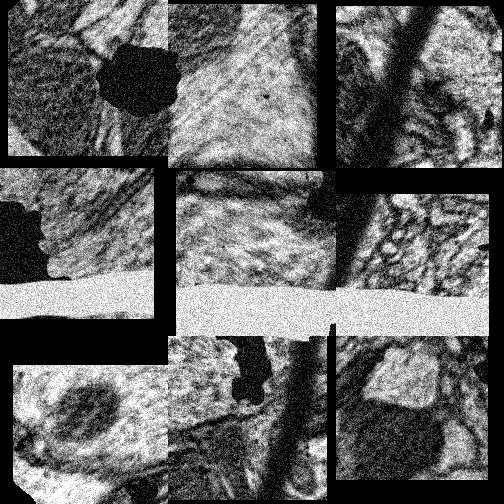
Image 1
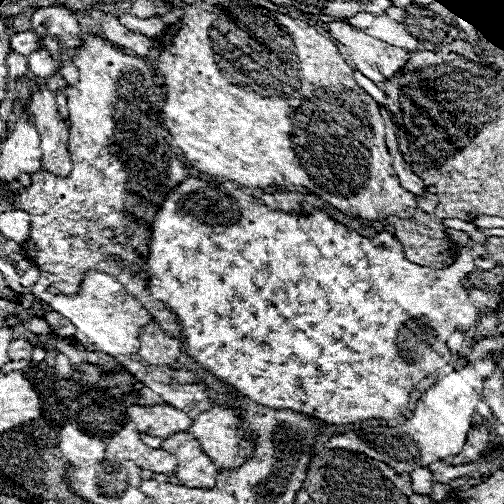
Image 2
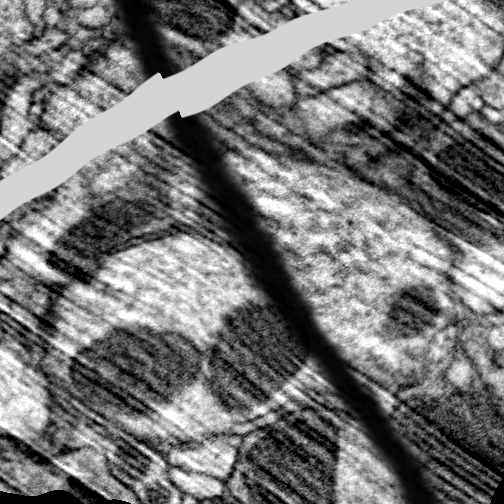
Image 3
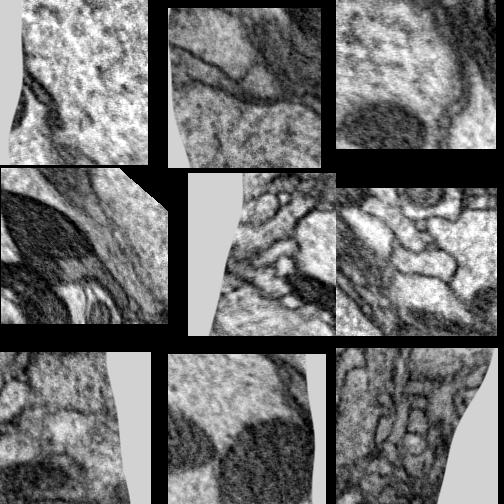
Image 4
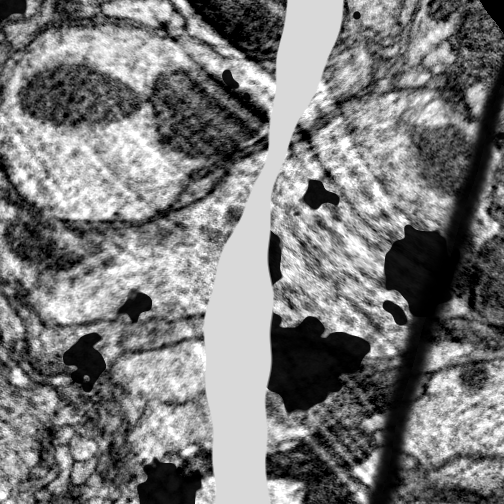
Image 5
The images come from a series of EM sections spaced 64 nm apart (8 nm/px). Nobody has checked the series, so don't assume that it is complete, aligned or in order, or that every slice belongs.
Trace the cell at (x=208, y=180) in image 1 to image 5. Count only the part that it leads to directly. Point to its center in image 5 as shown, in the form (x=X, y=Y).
(x=195, y=191)

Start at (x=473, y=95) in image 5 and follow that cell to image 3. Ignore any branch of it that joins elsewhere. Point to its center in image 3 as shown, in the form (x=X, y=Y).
(x=445, y=340)

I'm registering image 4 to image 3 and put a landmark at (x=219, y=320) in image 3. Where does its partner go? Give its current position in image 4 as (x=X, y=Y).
(x=243, y=427)

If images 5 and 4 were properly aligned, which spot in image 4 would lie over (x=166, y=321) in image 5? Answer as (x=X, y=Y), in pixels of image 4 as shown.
(x=183, y=74)

